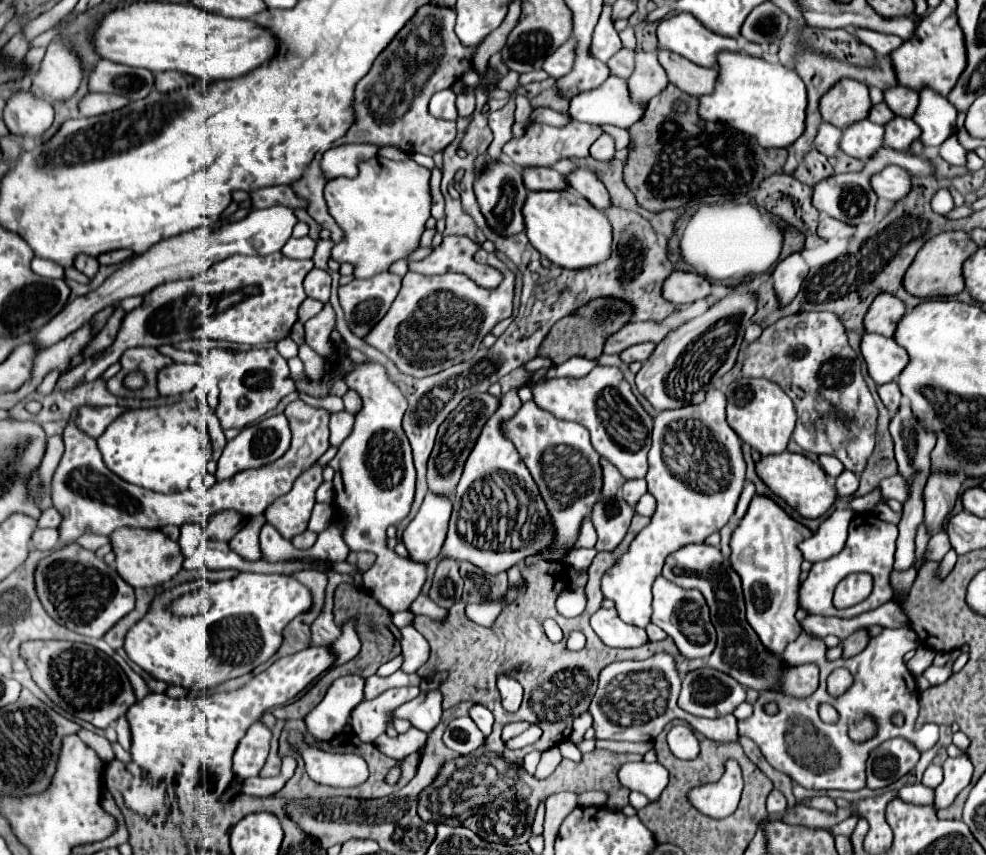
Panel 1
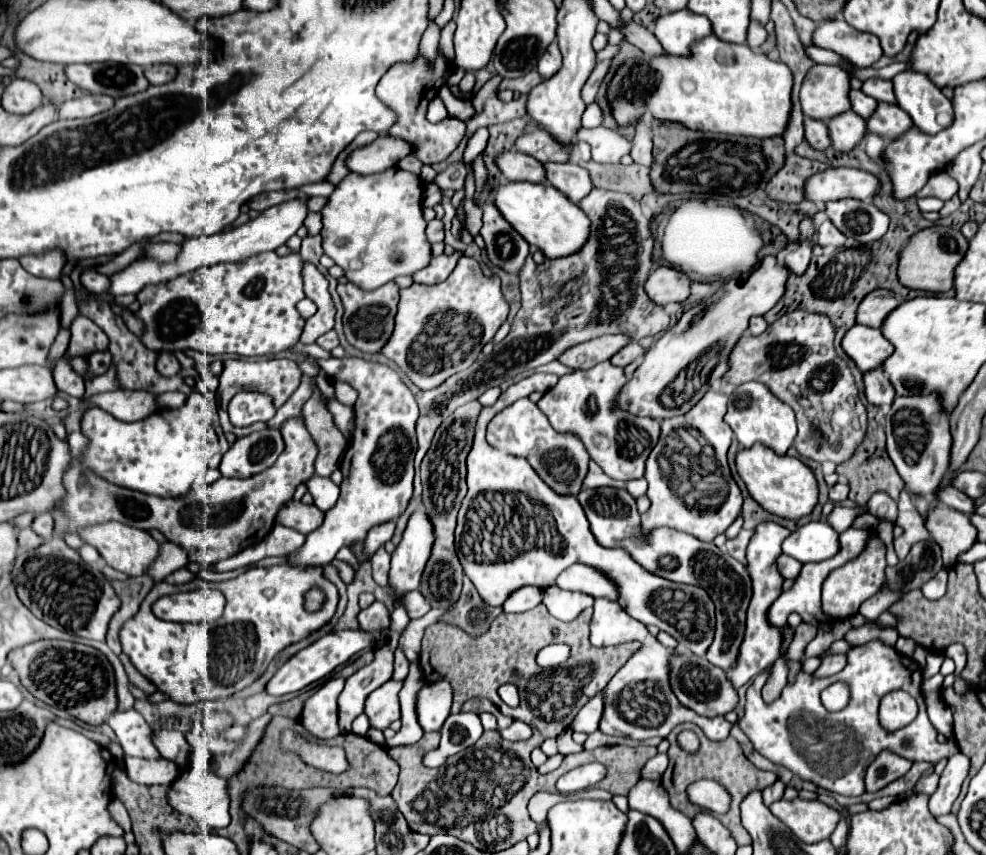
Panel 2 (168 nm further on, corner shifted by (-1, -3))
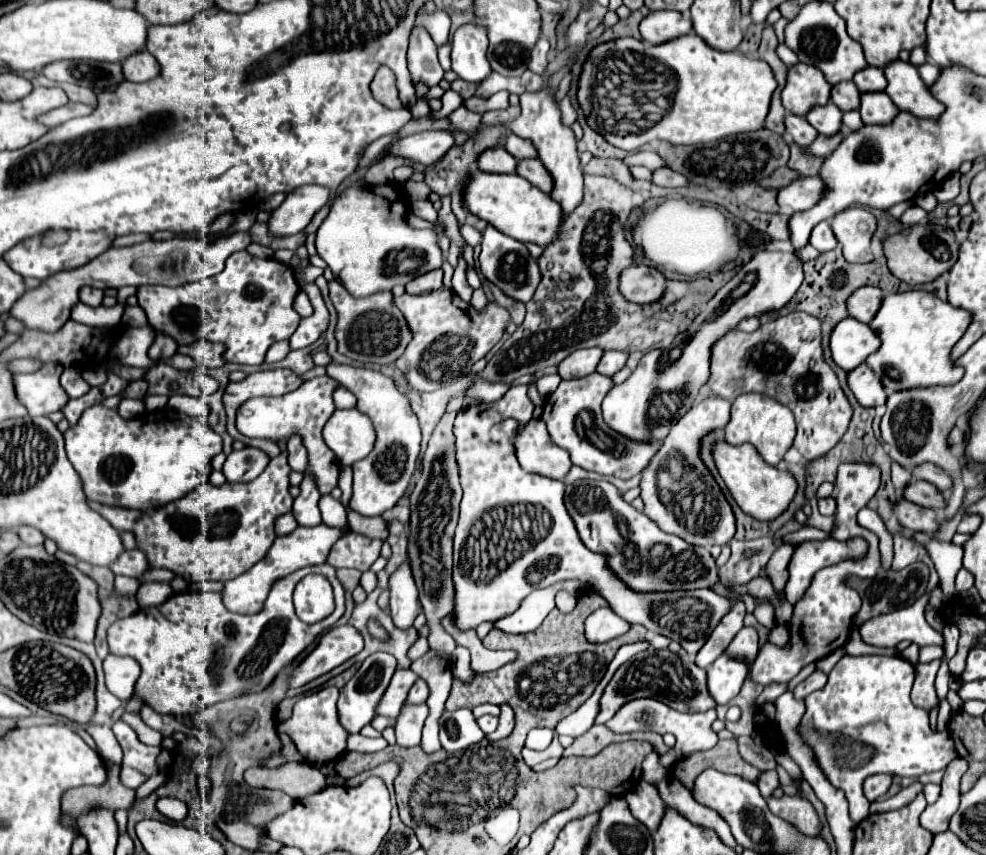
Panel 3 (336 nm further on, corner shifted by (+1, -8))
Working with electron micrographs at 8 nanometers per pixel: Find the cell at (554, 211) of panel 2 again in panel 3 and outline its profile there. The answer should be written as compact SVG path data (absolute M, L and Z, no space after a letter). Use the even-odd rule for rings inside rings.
M476 171L470 177L470 185L464 195L464 207L508 237L514 237L522 243L536 243L540 247L554 243L560 237L564 223L560 205L556 205L556 201L548 193L536 189L520 175L490 175Z

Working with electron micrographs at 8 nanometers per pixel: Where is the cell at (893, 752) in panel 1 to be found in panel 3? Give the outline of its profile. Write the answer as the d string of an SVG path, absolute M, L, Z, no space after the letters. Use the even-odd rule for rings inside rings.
M886 773L870 775L870 777L864 781L864 795L866 795L868 801L874 801L874 799L878 799L880 795L884 795L890 785L892 785L892 775L886 775Z

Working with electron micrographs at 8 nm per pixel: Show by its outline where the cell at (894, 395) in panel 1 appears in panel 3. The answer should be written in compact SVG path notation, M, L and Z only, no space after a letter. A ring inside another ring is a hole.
M860 365L848 373L848 385L862 407L878 407L886 403L884 385L880 379L868 369L868 365Z

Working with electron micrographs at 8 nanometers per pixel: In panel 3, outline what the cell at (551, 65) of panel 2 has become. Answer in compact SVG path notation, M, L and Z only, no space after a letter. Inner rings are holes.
M540 39L536 43L536 49L532 51L532 59L530 59L530 71L534 71L536 75L544 75L546 67L548 67L548 51L550 51L550 43L546 39Z

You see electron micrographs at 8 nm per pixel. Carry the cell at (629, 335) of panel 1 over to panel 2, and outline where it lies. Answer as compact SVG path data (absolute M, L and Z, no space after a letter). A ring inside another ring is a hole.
M612 334L612 336L594 338L590 342L582 342L578 346L572 346L558 360L562 364L566 364L568 368L572 368L572 370L590 370L598 362L610 360L628 342L630 342L630 338L624 336L624 334Z

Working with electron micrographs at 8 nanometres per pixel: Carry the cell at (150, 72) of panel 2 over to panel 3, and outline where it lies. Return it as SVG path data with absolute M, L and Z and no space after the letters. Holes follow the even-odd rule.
M144 49L144 53L140 53L140 57L128 57L128 61L124 61L122 65L124 65L126 81L144 83L144 81L150 81L160 75L158 61L146 49Z

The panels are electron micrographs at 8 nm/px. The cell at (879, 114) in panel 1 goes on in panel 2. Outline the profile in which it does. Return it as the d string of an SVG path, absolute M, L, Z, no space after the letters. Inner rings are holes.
M850 90L850 104L852 104L852 110L866 120L872 116L878 102L874 98L866 96L862 90Z

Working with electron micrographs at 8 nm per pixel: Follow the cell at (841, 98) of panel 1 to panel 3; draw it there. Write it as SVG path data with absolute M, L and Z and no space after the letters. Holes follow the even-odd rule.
M798 63L788 71L788 83L782 93L782 103L794 115L806 115L814 107L830 103L832 85L826 81L820 69Z

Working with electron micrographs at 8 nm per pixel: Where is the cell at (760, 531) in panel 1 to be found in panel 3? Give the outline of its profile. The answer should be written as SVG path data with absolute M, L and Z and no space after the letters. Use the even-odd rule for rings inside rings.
M722 655L708 669L708 691L712 693L718 705L726 705L740 693L746 677L750 673L750 665L738 661L734 657Z

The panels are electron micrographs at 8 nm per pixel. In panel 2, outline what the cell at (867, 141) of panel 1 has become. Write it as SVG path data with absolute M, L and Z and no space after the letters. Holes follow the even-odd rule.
M852 110L842 112L838 116L832 116L826 122L826 126L830 132L832 148L836 148L840 152L852 150L866 134L866 122L858 114L854 114Z

